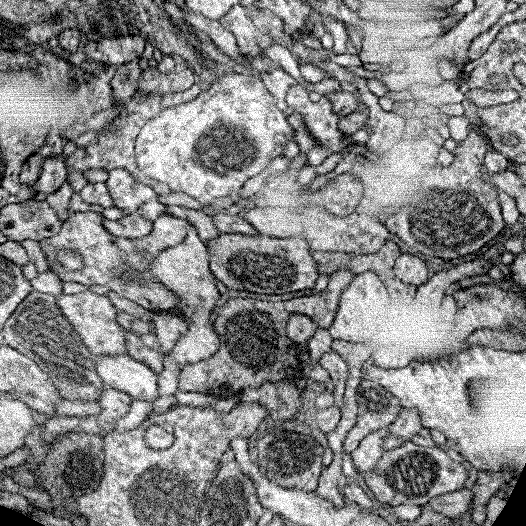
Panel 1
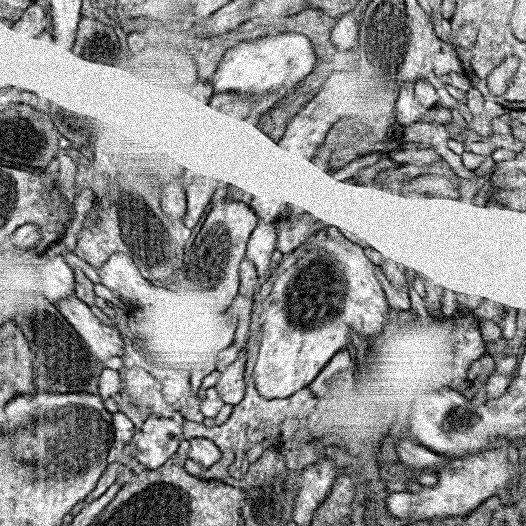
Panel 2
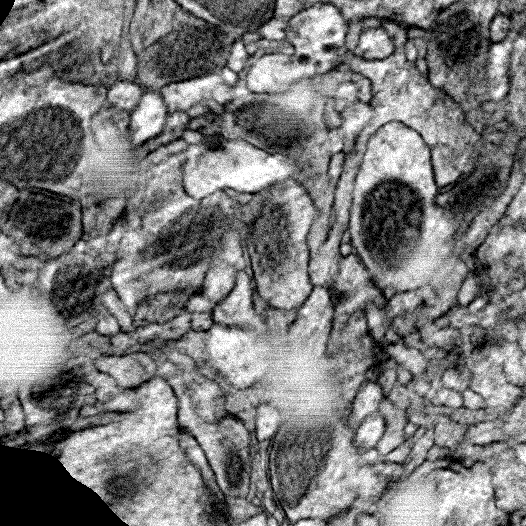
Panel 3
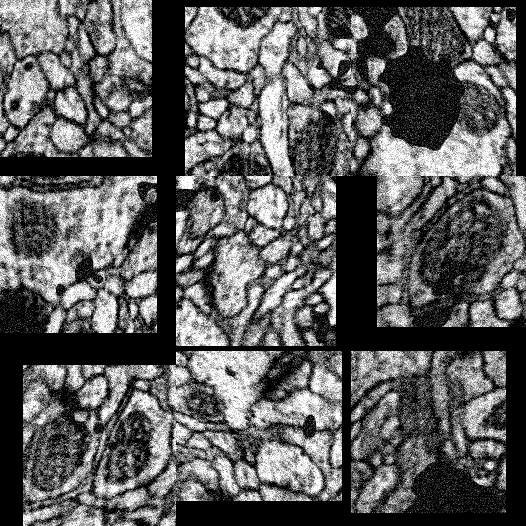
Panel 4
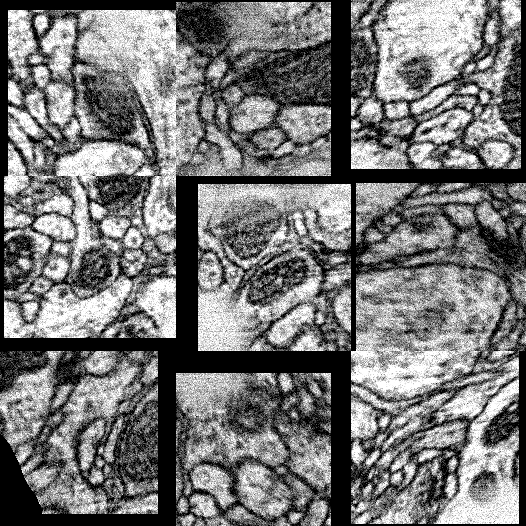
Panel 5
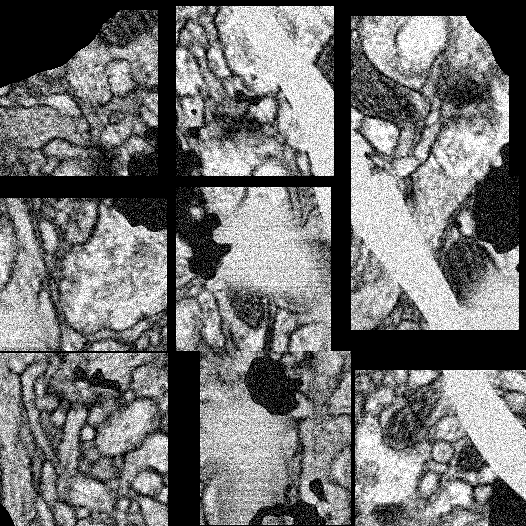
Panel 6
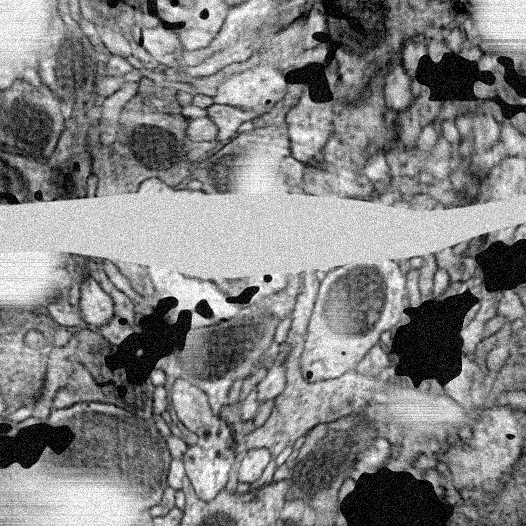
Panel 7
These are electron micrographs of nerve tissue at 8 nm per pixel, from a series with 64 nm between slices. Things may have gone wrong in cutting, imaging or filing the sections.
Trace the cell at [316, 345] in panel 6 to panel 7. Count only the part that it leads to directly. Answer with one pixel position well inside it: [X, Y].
[202, 132]

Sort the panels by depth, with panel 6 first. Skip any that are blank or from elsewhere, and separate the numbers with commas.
6, 5, 4, 1, 2, 3, 7

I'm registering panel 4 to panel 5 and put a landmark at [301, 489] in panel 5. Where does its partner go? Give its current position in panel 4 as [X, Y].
[263, 234]

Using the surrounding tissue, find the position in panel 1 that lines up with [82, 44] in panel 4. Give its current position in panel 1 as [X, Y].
[101, 197]

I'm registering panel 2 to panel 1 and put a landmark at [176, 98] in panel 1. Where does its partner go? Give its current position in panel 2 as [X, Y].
[324, 376]

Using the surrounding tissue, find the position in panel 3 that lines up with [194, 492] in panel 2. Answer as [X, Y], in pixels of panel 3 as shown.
[386, 2]

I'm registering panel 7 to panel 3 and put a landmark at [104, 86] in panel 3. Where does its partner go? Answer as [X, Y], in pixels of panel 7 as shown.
[42, 313]

